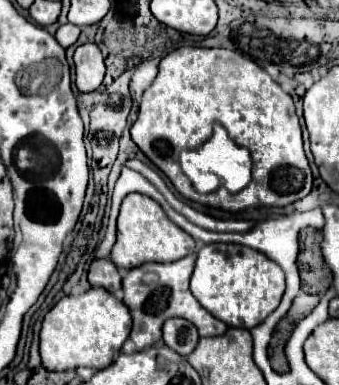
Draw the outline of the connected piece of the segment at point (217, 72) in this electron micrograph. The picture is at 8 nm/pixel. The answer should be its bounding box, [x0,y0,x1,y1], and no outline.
[131,46,313,212]

